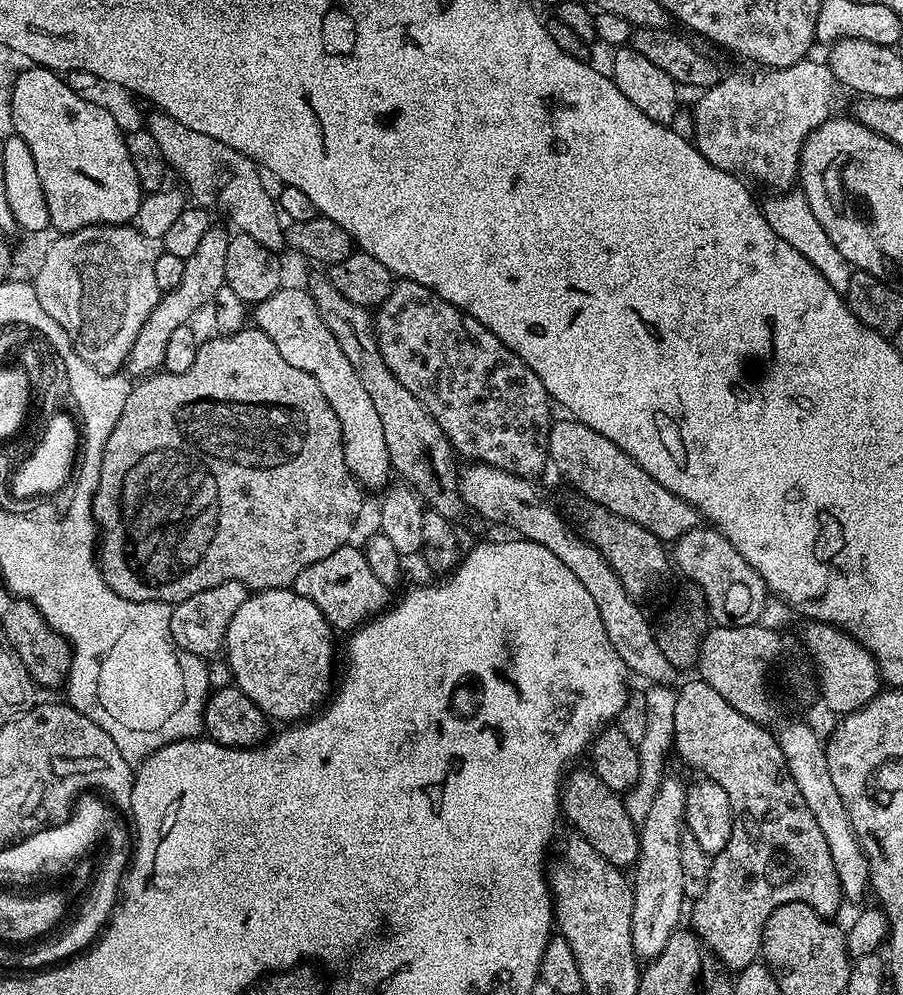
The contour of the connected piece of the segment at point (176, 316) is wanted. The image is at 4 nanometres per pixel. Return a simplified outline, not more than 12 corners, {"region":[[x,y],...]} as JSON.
{"region":[[208,227],[184,261],[180,285],[142,322],[126,365],[155,373],[174,330],[224,282],[230,232]]}

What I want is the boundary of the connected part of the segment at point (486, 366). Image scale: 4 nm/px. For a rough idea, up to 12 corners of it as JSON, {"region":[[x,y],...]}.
{"region":[[413,280],[375,309],[394,378],[461,457],[539,477],[553,405]]}

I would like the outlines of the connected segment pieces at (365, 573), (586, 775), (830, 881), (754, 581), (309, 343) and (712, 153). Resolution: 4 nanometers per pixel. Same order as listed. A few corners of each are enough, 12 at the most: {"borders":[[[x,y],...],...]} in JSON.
{"borders":[[[363,547],[334,550],[298,574],[333,629],[351,633],[389,607]],[[591,770],[569,771],[563,815],[616,868],[640,856],[621,793]],[[699,678],[675,753],[726,790],[690,928],[729,973],[778,906],[842,905],[775,735]],[[715,526],[674,542],[674,564],[726,628],[757,623],[763,578]],[[307,287],[255,305],[255,327],[318,382],[361,489],[393,475],[382,418]],[[827,63],[725,75],[690,112],[696,149],[772,190],[829,120]]]}

